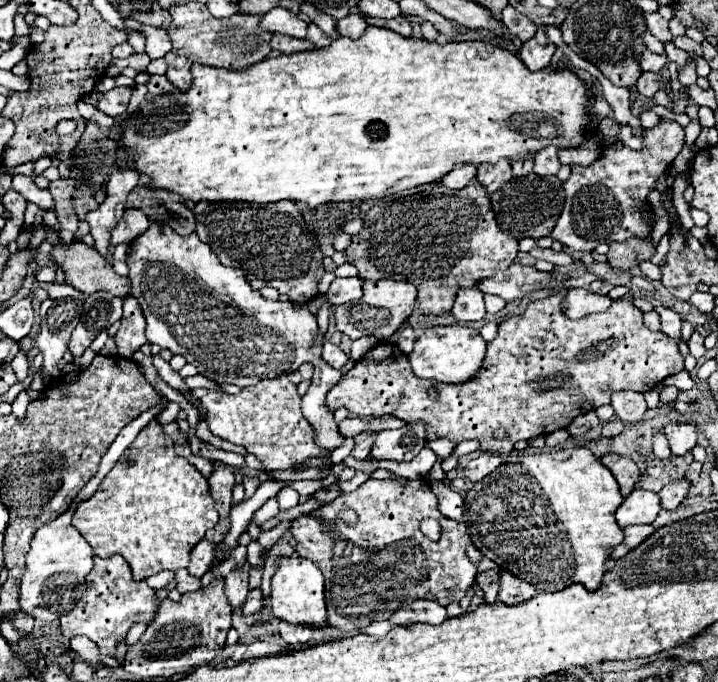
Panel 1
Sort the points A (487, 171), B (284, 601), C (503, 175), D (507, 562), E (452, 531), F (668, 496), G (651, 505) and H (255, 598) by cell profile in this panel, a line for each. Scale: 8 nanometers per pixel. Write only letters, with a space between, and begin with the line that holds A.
A C
B
D
E
F
G
H

